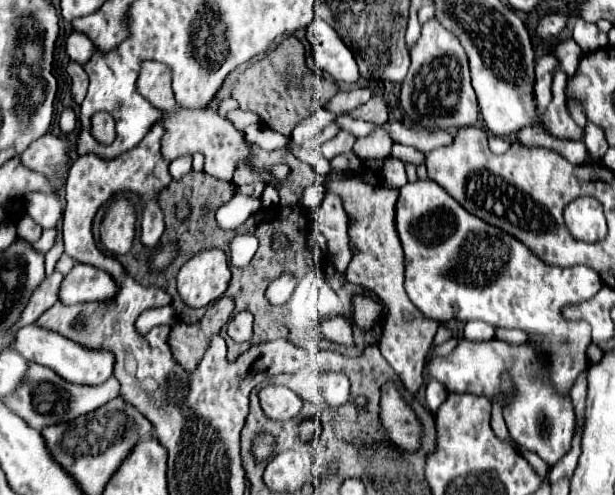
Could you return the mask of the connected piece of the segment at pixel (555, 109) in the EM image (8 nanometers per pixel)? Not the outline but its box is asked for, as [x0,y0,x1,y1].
[542,70,584,140]

